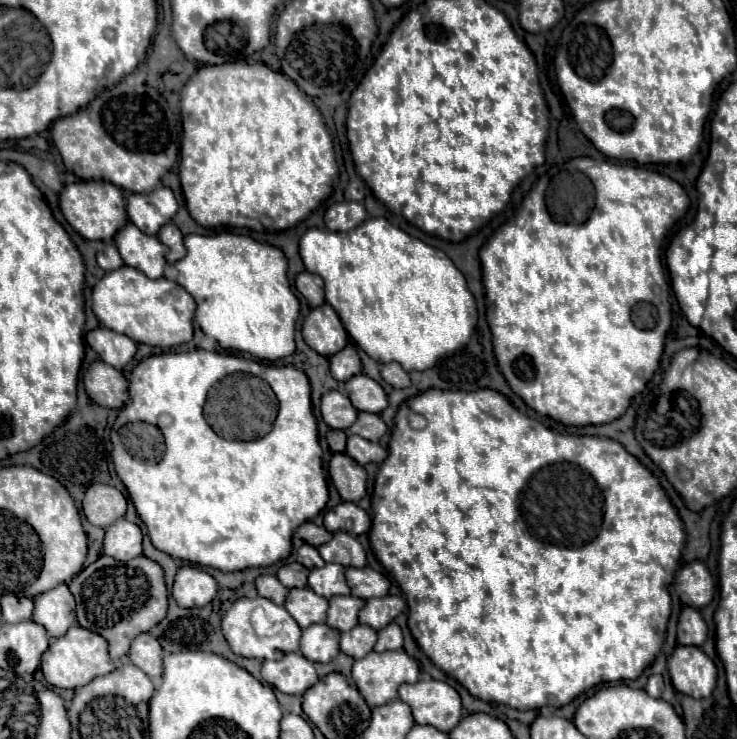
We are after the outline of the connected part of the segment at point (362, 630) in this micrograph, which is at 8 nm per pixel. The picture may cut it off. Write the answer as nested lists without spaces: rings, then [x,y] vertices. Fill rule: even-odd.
[[[356,625],[354,629],[342,633],[340,651],[352,659],[362,659],[366,657],[366,653],[374,649],[374,643],[376,643],[376,631],[366,625]]]

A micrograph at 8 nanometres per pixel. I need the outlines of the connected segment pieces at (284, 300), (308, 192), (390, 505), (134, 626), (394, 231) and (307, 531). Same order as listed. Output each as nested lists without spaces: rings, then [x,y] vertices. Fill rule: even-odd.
[[[234,233],[188,235],[184,239],[184,247],[186,257],[174,265],[178,271],[176,281],[196,299],[196,321],[210,339],[214,339],[222,349],[250,353],[266,361],[276,361],[294,353],[294,323],[300,303],[288,285],[288,263],[280,249]]]
[[[236,61],[230,65],[204,65],[196,71],[192,79],[184,85],[180,93],[180,113],[184,117],[184,135],[182,135],[182,157],[180,157],[180,181],[182,181],[182,191],[186,197],[186,207],[190,211],[190,217],[202,225],[202,227],[248,227],[256,231],[284,231],[294,227],[296,223],[304,221],[324,199],[330,197],[334,181],[338,179],[338,167],[334,161],[334,149],[332,149],[332,139],[328,135],[328,129],[322,121],[320,111],[312,103],[306,93],[302,93],[294,81],[288,77],[274,73],[270,67],[262,63],[244,63]]]
[[[428,389],[400,405],[388,447],[390,453],[378,469],[372,495],[372,549],[406,597],[408,629],[422,653],[430,657],[438,669],[456,679],[472,697],[496,701],[520,711],[540,709],[544,705],[562,707],[598,683],[636,679],[654,661],[666,637],[666,623],[670,617],[668,587],[680,565],[686,535],[658,479],[618,441],[604,437],[570,437],[534,425],[512,407],[506,397],[492,389],[478,389],[472,393]],[[410,411],[426,417],[428,423],[424,429],[412,429],[408,425]]]
[[[100,555],[92,565],[82,569],[72,579],[70,591],[76,599],[78,625],[104,637],[108,641],[108,653],[112,659],[124,657],[134,637],[150,631],[154,625],[158,625],[158,621],[166,617],[168,597],[164,571],[158,563],[144,555],[128,563]]]
[[[370,217],[366,219],[362,225],[358,225],[358,229],[352,229],[350,233],[330,233],[330,231],[320,231],[320,229],[308,229],[302,239],[300,239],[300,257],[304,261],[304,267],[308,273],[314,273],[314,275],[320,275],[324,279],[324,291],[326,291],[326,303],[338,313],[342,325],[346,327],[348,335],[352,337],[352,341],[366,353],[370,355],[374,361],[378,363],[400,363],[402,369],[406,371],[426,371],[430,367],[436,365],[436,361],[456,349],[462,349],[468,341],[470,341],[470,335],[476,327],[476,301],[472,297],[472,293],[468,291],[466,287],[466,279],[464,275],[456,269],[456,265],[450,261],[450,257],[440,251],[440,249],[434,249],[426,243],[422,243],[420,239],[412,239],[410,235],[406,235],[402,229],[390,225],[384,217]]]
[[[304,523],[304,525],[300,525],[298,531],[296,531],[296,535],[298,535],[302,541],[306,541],[308,545],[314,545],[314,547],[324,545],[324,543],[330,541],[330,537],[332,537],[330,531],[326,531],[324,527],[318,527],[316,523]]]

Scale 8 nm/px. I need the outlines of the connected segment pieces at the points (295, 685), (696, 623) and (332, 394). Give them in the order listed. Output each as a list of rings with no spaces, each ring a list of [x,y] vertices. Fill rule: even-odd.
[[[288,653],[280,661],[264,661],[262,679],[286,695],[300,697],[318,681],[318,675],[302,653]]]
[[[684,607],[678,621],[678,643],[680,645],[702,645],[706,641],[706,623],[698,609]]]
[[[328,391],[322,397],[320,413],[326,425],[332,429],[348,429],[358,417],[358,411],[350,403],[350,399],[340,391]]]

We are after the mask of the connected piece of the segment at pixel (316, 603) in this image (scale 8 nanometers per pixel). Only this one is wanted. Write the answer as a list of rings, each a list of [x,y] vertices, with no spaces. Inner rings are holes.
[[[304,587],[304,589],[290,589],[284,607],[304,629],[308,625],[326,621],[328,601],[324,597],[318,597],[310,587]]]

